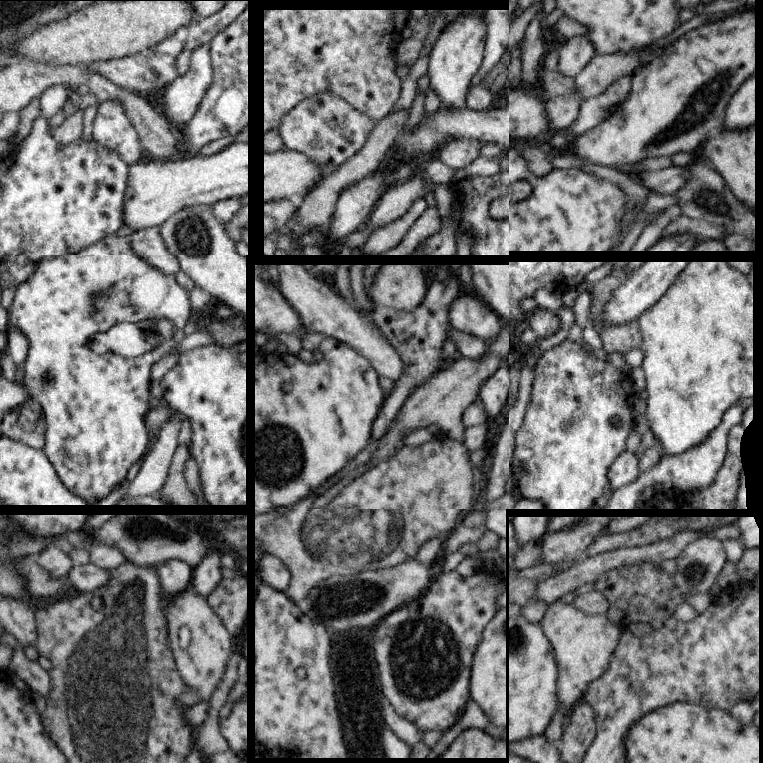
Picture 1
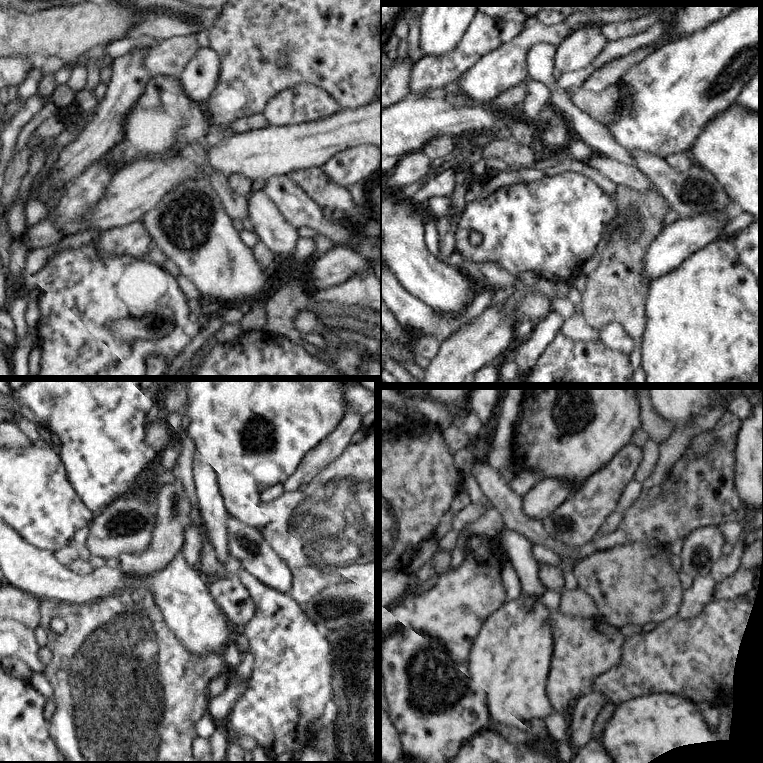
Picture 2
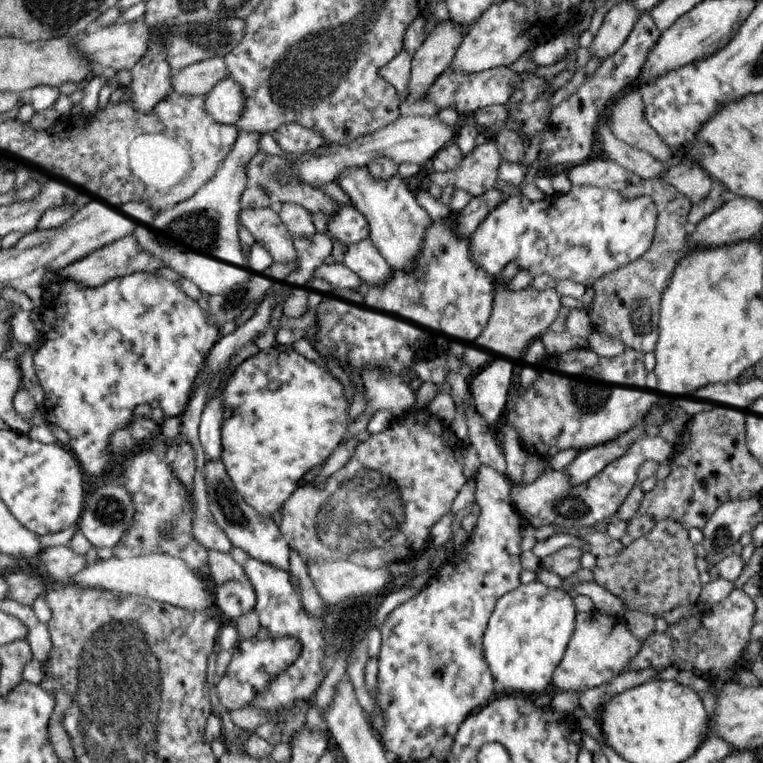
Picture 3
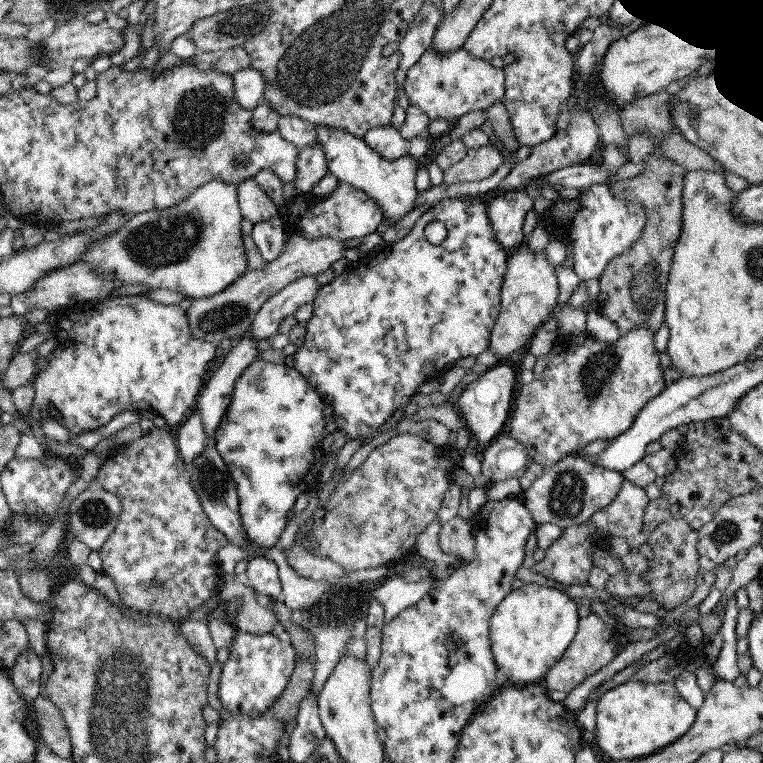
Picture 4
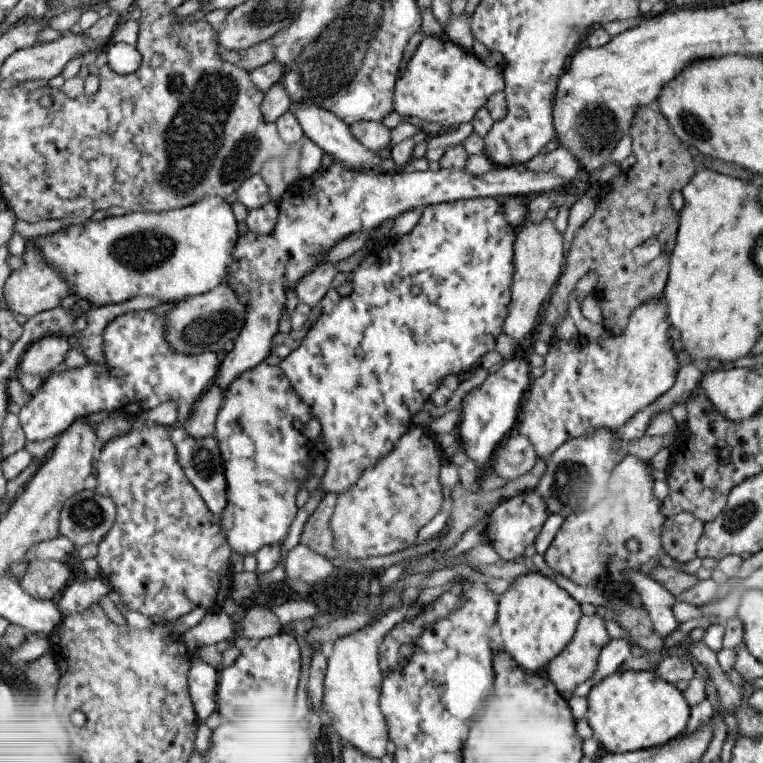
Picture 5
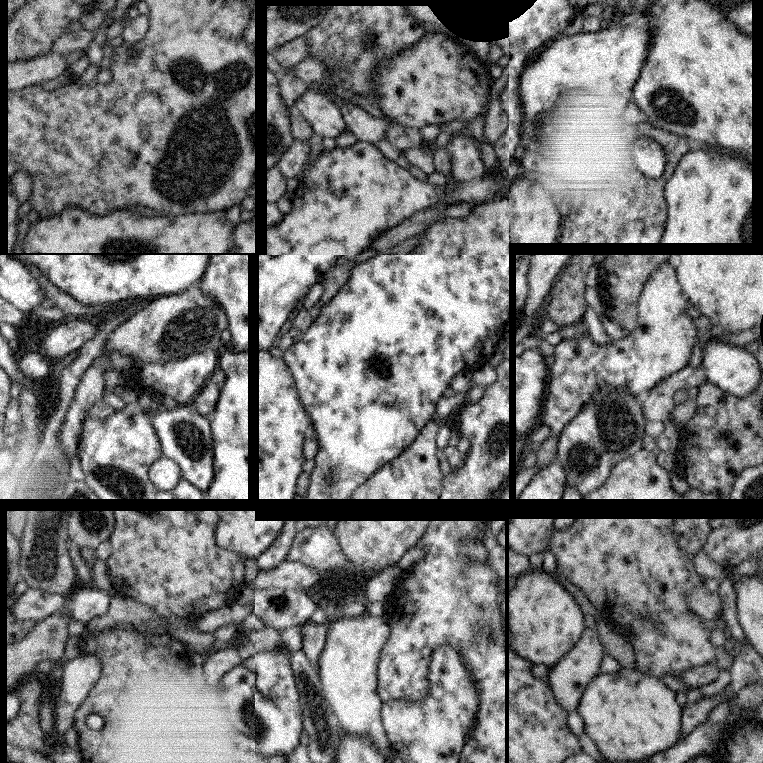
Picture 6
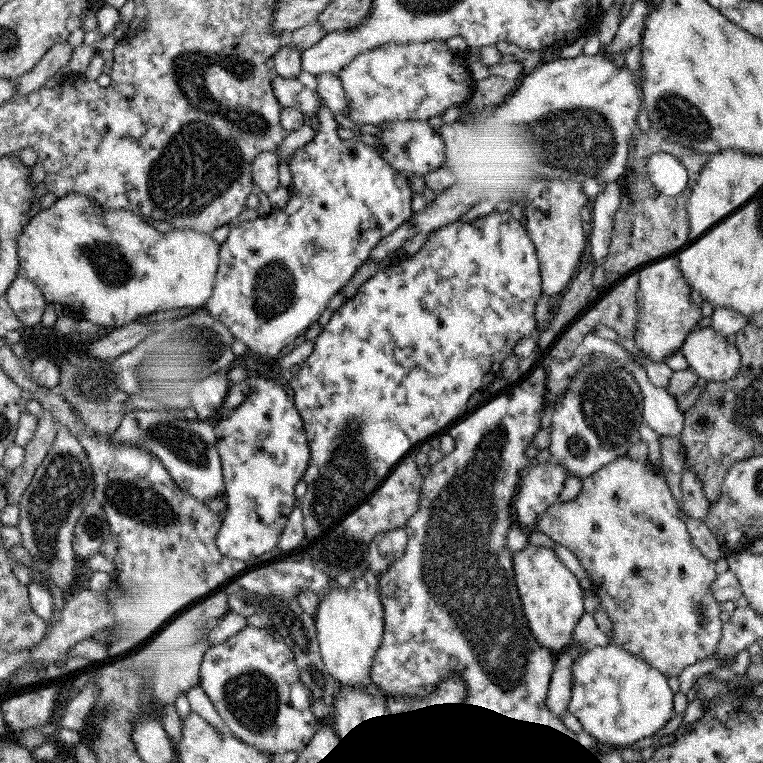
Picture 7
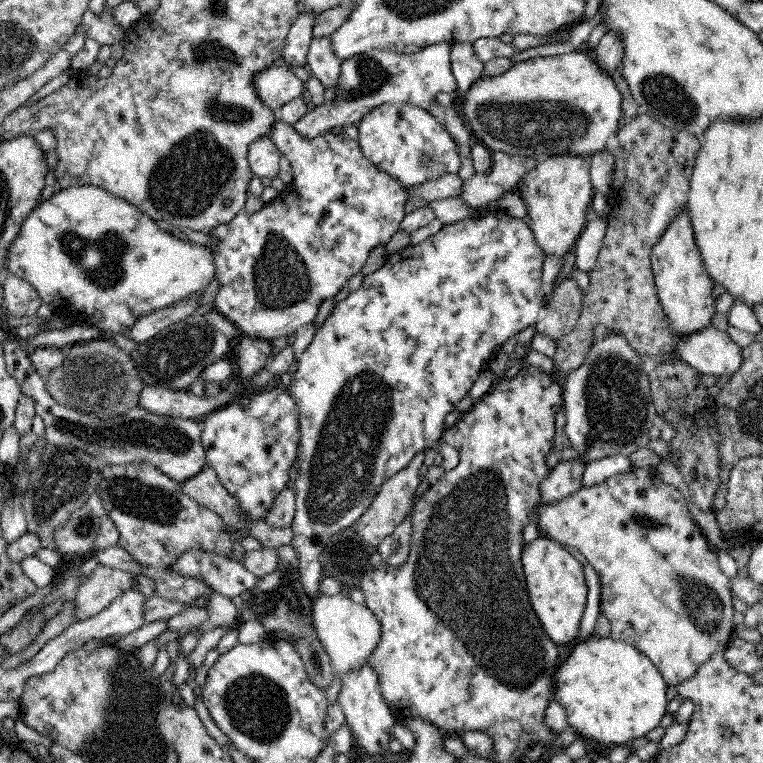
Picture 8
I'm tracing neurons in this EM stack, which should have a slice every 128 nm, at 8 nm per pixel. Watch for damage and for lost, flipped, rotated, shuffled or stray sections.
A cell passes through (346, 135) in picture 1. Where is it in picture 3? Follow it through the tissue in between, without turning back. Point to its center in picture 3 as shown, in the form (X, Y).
(292, 139)

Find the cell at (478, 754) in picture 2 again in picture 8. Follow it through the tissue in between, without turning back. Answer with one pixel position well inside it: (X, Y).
(459, 646)

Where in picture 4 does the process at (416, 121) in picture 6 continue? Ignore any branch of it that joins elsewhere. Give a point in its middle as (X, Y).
(445, 87)

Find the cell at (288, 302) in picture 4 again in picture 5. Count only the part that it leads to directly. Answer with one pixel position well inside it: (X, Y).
(313, 287)

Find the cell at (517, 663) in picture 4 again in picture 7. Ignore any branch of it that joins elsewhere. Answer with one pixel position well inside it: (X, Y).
(551, 598)

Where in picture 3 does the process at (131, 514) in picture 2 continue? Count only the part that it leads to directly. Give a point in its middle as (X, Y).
(107, 511)

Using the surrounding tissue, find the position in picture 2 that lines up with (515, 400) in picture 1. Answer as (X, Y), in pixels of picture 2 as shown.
(515, 394)

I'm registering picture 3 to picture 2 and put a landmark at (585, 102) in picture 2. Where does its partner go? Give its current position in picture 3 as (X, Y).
(596, 109)

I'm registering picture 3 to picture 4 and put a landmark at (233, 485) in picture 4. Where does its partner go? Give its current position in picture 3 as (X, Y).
(236, 475)

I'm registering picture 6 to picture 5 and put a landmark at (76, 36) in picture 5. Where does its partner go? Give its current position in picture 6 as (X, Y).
(83, 34)

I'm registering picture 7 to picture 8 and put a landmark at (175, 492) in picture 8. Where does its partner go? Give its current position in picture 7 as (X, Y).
(180, 499)

